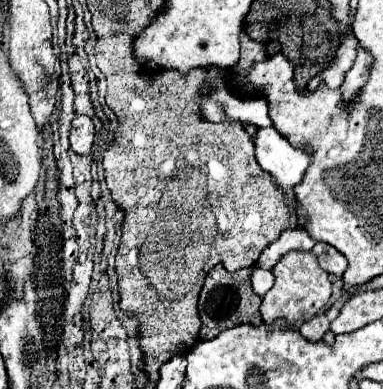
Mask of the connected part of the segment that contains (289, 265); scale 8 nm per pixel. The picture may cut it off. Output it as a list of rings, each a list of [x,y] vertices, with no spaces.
[[[292,251],[286,257],[282,257],[282,261],[272,269],[272,273],[276,277],[274,287],[264,295],[262,305],[260,305],[260,313],[266,323],[272,323],[274,319],[282,317],[288,321],[290,327],[298,329],[304,321],[318,315],[330,299],[332,283],[328,279],[328,273],[318,265],[318,261],[312,253],[304,253],[304,251],[294,253]]]

